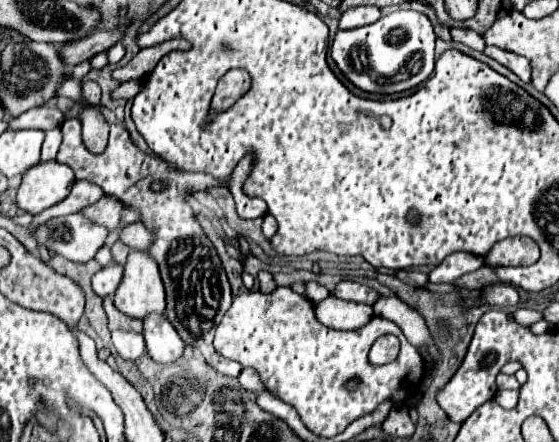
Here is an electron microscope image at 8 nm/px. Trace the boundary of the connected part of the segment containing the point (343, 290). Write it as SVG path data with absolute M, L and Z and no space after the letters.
M352 280L341 281L334 290L334 296L354 300L354 302L366 302L366 304L374 304L378 300L378 294L374 290Z

